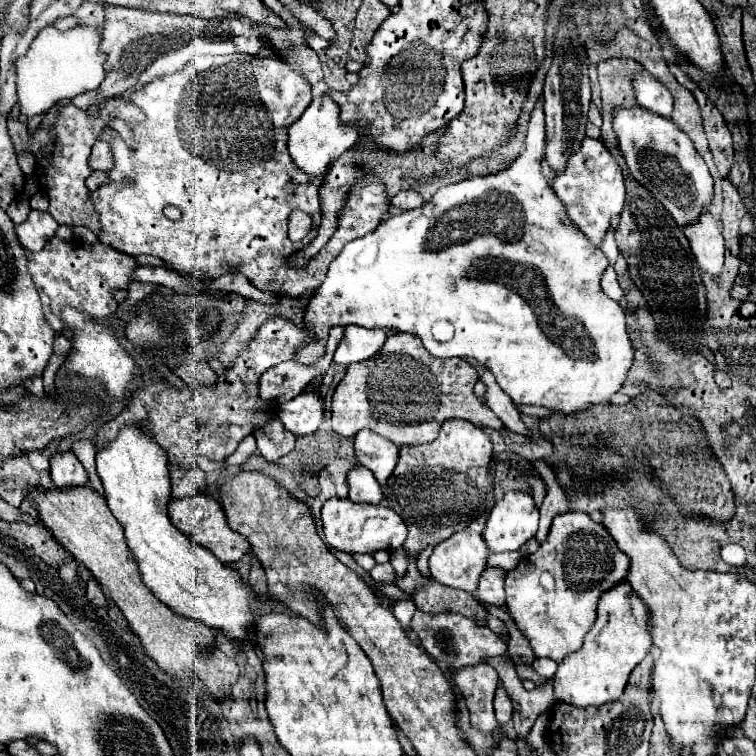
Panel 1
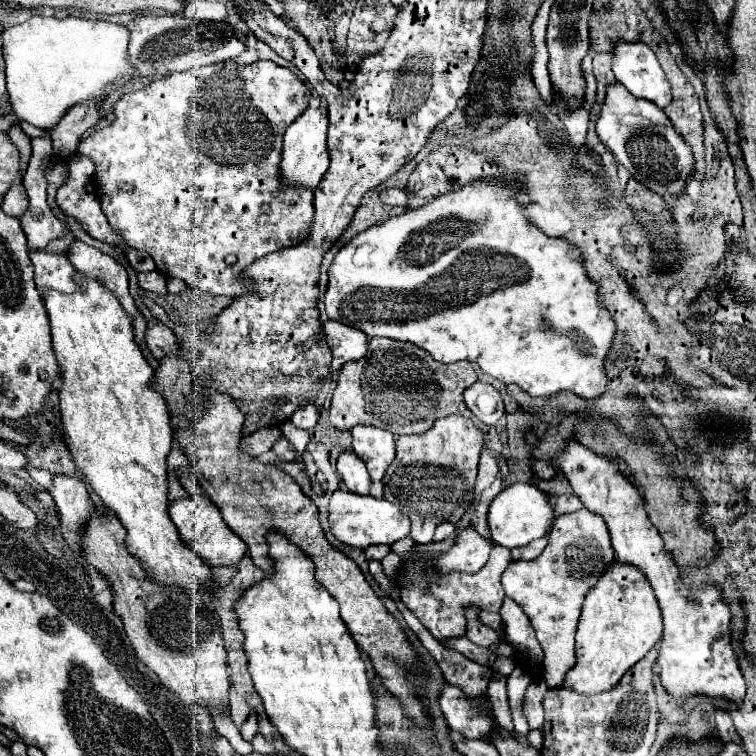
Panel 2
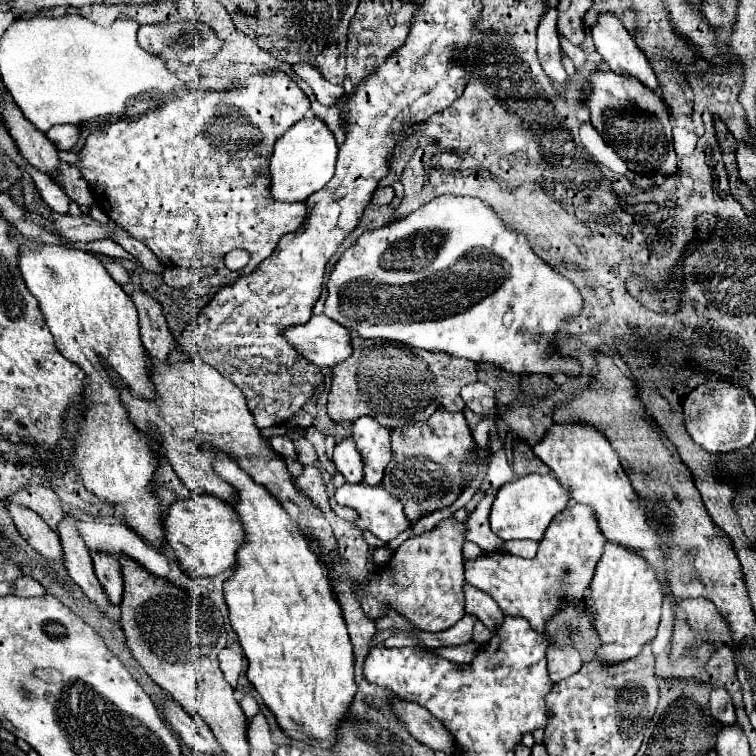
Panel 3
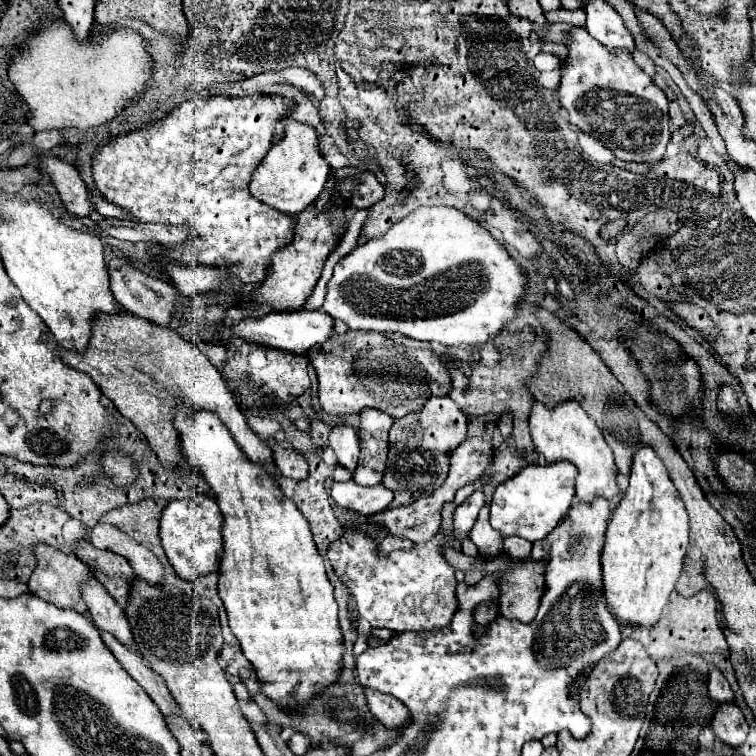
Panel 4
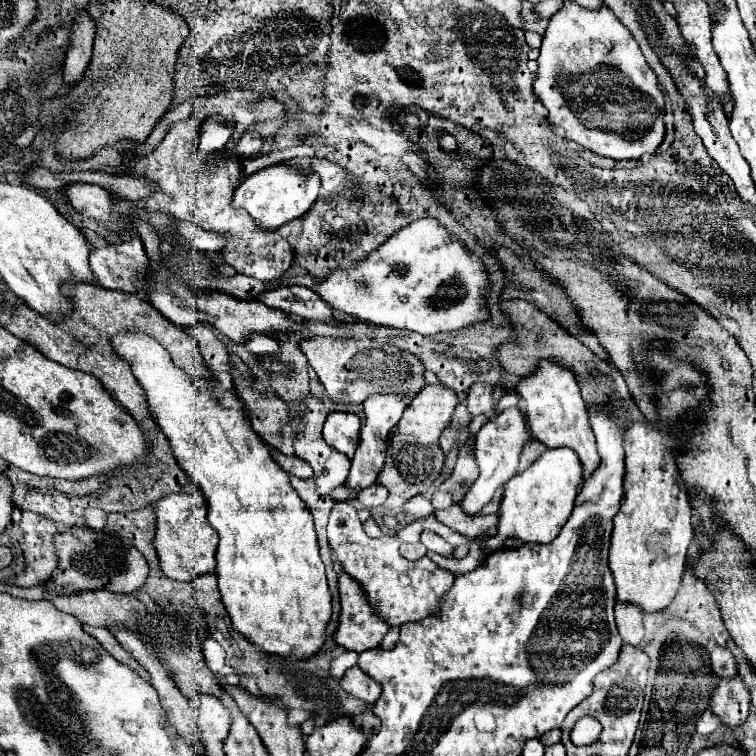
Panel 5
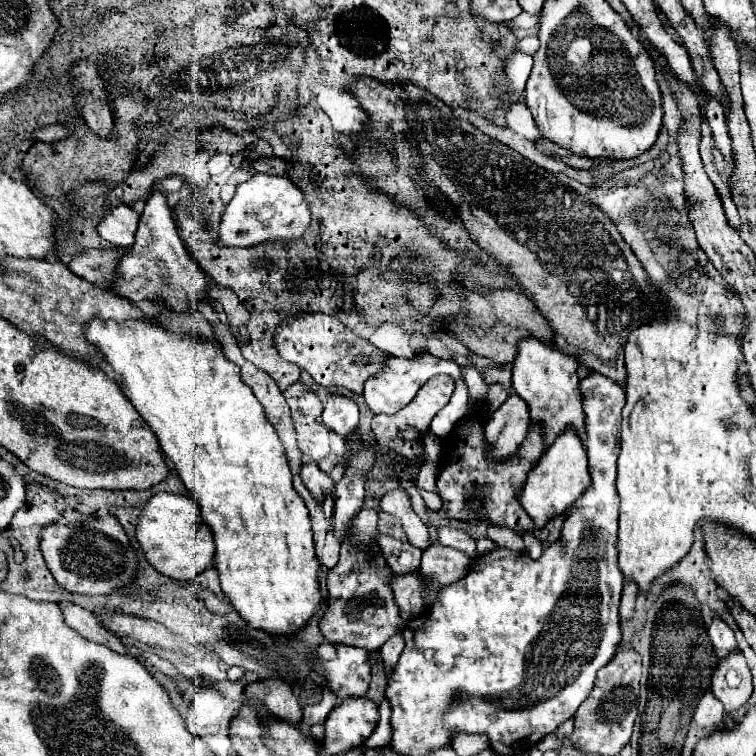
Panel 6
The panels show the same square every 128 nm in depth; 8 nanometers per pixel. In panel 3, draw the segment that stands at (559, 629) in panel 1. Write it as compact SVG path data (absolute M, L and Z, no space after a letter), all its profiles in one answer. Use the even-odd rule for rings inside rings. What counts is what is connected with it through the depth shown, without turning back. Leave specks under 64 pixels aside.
M584 504L568 506L544 534L540 542L538 554L532 560L522 560L504 550L488 552L478 556L476 560L464 560L466 582L476 586L478 590L488 592L504 616L520 616L526 618L532 630L542 630L544 622L558 610L558 602L562 596L570 596L580 600L584 590L590 586L594 576L596 562L602 556L606 538L598 530L592 508ZM548 648L548 672L552 682L560 682L576 674L582 666L582 658L574 648Z

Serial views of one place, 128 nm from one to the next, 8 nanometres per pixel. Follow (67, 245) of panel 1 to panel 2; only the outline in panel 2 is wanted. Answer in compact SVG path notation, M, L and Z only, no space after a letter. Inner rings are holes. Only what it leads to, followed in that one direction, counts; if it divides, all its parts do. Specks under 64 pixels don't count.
M30 252L30 260L34 264L34 280L38 288L56 288L60 292L76 292L76 284L72 280L74 266L64 254Z

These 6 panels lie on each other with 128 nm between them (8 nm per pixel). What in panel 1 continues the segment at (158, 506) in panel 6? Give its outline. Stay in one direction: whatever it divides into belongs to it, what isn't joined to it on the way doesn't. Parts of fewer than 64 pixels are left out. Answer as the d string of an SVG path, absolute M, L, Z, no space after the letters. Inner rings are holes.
M202 492L194 494L190 498L182 498L182 500L170 500L168 516L180 532L184 532L194 544L208 548L222 564L238 562L242 556L246 556L250 552L248 540L242 534L236 534L234 530L230 530L230 526L226 524L226 516L224 516L222 506Z

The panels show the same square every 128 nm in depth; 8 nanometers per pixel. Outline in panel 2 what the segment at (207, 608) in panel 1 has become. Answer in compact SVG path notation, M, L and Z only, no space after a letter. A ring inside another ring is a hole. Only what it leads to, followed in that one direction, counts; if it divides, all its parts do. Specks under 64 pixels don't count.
M76 270L74 280L78 284L78 292L74 294L42 288L44 306L50 318L52 346L62 368L60 414L68 452L72 454L72 460L84 480L102 498L104 506L124 524L128 532L126 546L136 558L140 556L148 574L154 580L160 580L160 584L176 586L192 596L198 596L198 592L208 586L208 580L212 580L212 570L190 546L180 542L176 526L168 514L166 456L172 448L172 426L166 400L152 390L154 370L134 340L132 318L122 308L118 296L92 274Z

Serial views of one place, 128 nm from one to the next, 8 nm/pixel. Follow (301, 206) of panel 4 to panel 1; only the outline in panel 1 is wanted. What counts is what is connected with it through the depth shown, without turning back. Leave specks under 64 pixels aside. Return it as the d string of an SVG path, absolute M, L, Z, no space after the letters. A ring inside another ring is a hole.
M324 94L316 96L306 112L288 128L288 152L302 172L310 176L322 176L328 170L328 164L342 156L352 142L358 142L358 138L358 128L354 124L344 124L340 120L338 104Z

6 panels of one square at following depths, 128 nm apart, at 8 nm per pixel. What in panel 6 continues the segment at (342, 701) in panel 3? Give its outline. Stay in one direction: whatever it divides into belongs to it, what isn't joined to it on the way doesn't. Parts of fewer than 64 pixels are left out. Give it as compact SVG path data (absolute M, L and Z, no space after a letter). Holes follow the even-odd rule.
M96 316L96 318L92 318L84 326L84 336L86 336L86 340L90 344L94 344L102 352L104 360L118 374L118 378L120 378L120 382L124 386L126 398L132 402L132 406L138 410L138 414L144 418L144 422L158 436L160 446L162 446L166 458L172 460L172 464L174 464L176 472L180 474L180 478L184 480L186 488L198 498L200 508L202 508L202 518L204 518L204 522L208 524L208 528L214 534L216 568L218 568L218 574L220 574L222 592L228 596L228 600L234 604L234 608L240 612L240 616L252 628L260 628L260 630L266 630L270 634L294 634L296 630L300 630L308 622L308 618L312 616L312 612L318 608L318 604L322 600L322 594L318 590L318 570L320 570L320 564L318 564L316 554L314 554L314 540L312 540L312 528L310 528L308 508L306 508L304 500L296 494L296 490L292 488L292 472L290 472L290 466L288 466L288 460L286 460L286 450L284 450L284 446L282 446L282 442L278 438L276 428L268 422L268 418L264 414L264 408L258 402L258 398L254 396L252 388L242 382L242 378L240 378L240 366L234 364L234 362L230 362L224 356L220 344L214 344L210 340L196 342L188 334L174 332L174 330L162 326L160 322L150 322L150 320L144 320L144 318L124 320L122 324L118 324L116 320L100 320Z

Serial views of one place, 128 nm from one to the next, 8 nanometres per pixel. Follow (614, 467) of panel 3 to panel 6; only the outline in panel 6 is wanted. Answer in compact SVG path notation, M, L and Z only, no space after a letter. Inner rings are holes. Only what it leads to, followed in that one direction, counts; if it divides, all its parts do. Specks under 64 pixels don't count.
M528 338L520 340L516 346L518 354L512 362L512 388L530 408L534 422L544 424L544 434L560 434L568 424L572 424L578 434L584 434L584 410L582 394L578 390L578 362L560 352L554 344L544 344L544 340Z

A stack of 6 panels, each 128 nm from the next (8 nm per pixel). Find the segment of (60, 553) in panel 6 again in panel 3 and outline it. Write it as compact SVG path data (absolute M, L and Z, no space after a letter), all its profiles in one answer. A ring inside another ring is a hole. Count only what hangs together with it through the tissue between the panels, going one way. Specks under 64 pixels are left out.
M92 552L90 556L94 560L96 576L98 576L100 584L104 586L110 602L112 604L120 604L122 602L122 588L124 588L120 562L114 556L104 554L104 552Z

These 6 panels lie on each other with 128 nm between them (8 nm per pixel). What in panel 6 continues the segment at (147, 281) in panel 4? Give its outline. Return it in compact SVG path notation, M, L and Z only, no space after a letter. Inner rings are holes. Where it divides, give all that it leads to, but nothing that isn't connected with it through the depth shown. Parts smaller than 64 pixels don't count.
M84 250L76 256L70 258L68 268L88 280L88 282L98 282L98 284L112 284L112 276L116 276L116 266L118 260L122 258L120 250Z

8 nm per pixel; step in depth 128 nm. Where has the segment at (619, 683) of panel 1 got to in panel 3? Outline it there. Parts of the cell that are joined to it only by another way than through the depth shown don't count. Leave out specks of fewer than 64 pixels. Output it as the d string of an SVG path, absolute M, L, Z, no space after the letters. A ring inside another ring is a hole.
M606 542L588 594L588 604L594 610L596 630L602 640L596 658L604 664L616 664L636 656L640 646L656 636L664 596L666 592L660 584L660 576L656 576L656 570L638 552L622 544Z

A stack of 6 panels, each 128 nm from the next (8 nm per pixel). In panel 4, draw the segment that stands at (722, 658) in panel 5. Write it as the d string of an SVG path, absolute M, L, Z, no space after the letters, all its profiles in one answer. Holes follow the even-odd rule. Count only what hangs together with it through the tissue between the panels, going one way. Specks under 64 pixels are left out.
M712 668L708 674L708 692L716 702L730 702L734 698L728 680L718 668Z

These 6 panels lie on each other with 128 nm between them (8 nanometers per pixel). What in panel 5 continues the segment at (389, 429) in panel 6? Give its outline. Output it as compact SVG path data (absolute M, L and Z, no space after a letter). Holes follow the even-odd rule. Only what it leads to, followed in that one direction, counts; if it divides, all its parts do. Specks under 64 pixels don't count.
M426 384L406 406L400 422L396 428L392 428L392 436L388 438L388 452L386 452L386 464L378 476L378 484L388 488L390 496L384 504L386 512L396 514L402 510L406 500L426 494L434 488L434 482L440 476L440 470L444 466L444 454L438 446L438 438L442 430L450 424L452 412L458 406L456 392L446 384Z

